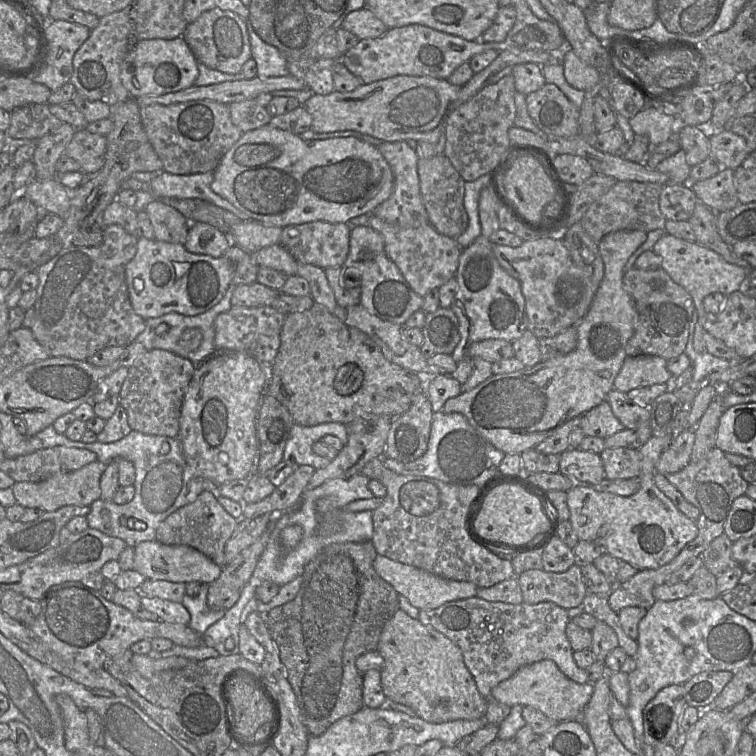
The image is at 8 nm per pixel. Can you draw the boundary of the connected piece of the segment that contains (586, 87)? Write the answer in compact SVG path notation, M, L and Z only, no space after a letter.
M571 49L562 51L563 73L566 81L582 91L593 91L601 84L601 74L583 62Z

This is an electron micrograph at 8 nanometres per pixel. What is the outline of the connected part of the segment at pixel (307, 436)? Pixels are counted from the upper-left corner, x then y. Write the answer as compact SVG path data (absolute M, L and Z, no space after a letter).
M330 422L314 426L295 424L284 449L283 460L291 460L298 465L309 465L315 469L328 466L331 460L313 451L313 444L326 435L338 437L343 445L348 441L347 427L342 423Z

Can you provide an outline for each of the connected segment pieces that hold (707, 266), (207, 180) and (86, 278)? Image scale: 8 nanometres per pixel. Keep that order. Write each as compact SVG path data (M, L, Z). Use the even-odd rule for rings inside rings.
M664 233L660 237L653 246L652 251L660 258L660 268L662 268L676 284L682 286L693 299L698 316L698 321L694 328L694 349L698 353L707 353L704 342L704 333L707 332L703 327L707 312L703 306L703 299L712 293L720 293L728 296L735 291L742 290L746 284L748 271L750 269L727 262L721 255L698 242L686 241L668 233Z
M161 171L149 184L149 190L156 198L200 199L210 202L237 216L241 221L251 220L226 199L211 189L213 172L201 174L172 174Z
M119 225L103 227L103 242L96 247L70 246L36 270L39 284L34 303L34 322L30 327L35 339L50 357L85 361L108 347L127 347L144 331L146 320L135 313L125 279L125 268L137 252L137 237Z

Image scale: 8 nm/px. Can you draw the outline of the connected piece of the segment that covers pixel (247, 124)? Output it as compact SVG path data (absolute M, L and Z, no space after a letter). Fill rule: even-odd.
M255 99L230 103L229 111L231 121L243 133L269 125L272 118L266 107L261 106Z

